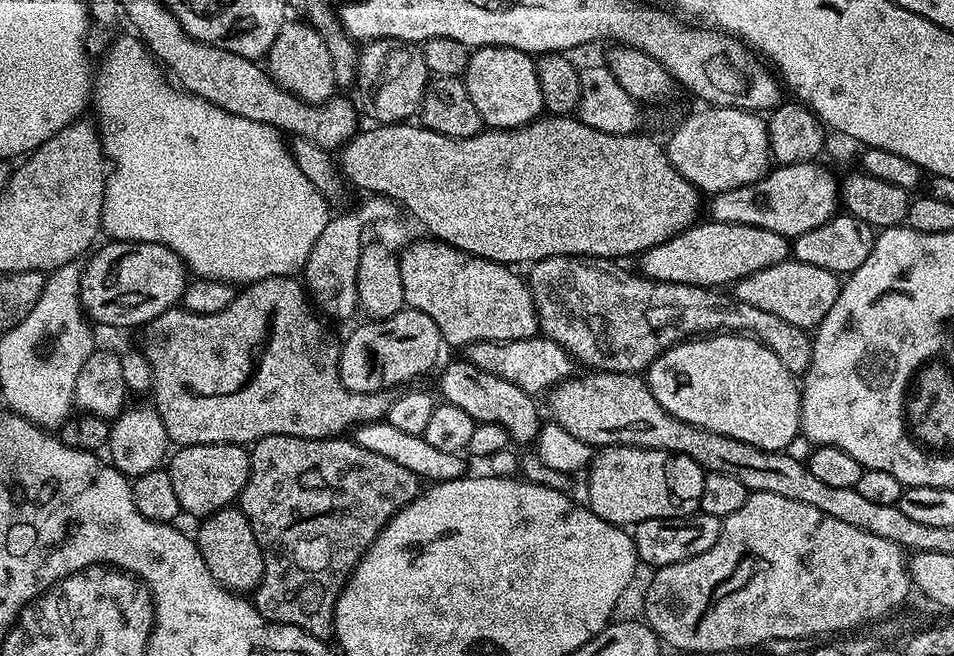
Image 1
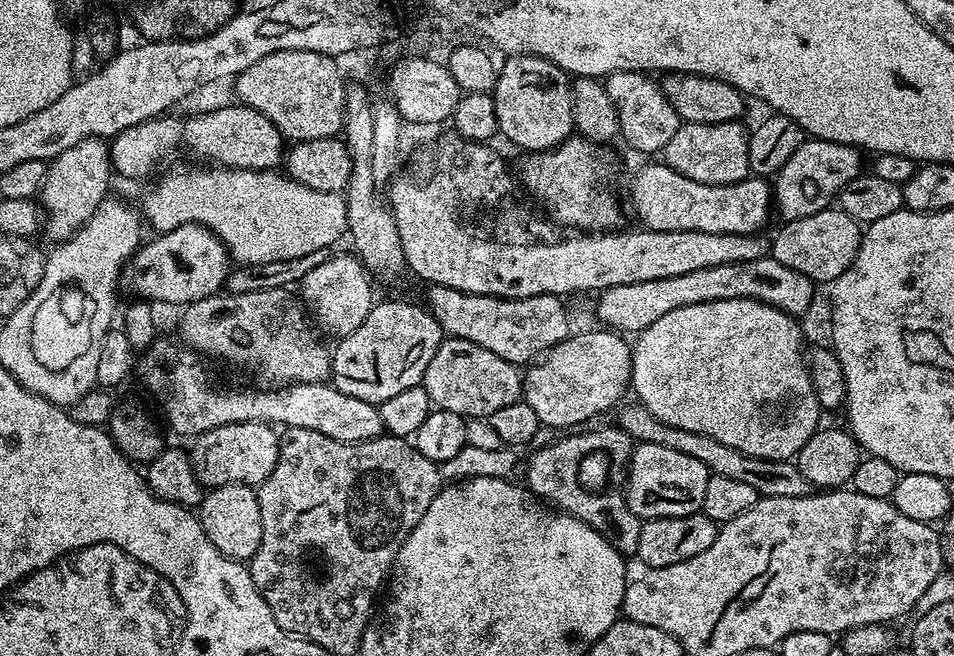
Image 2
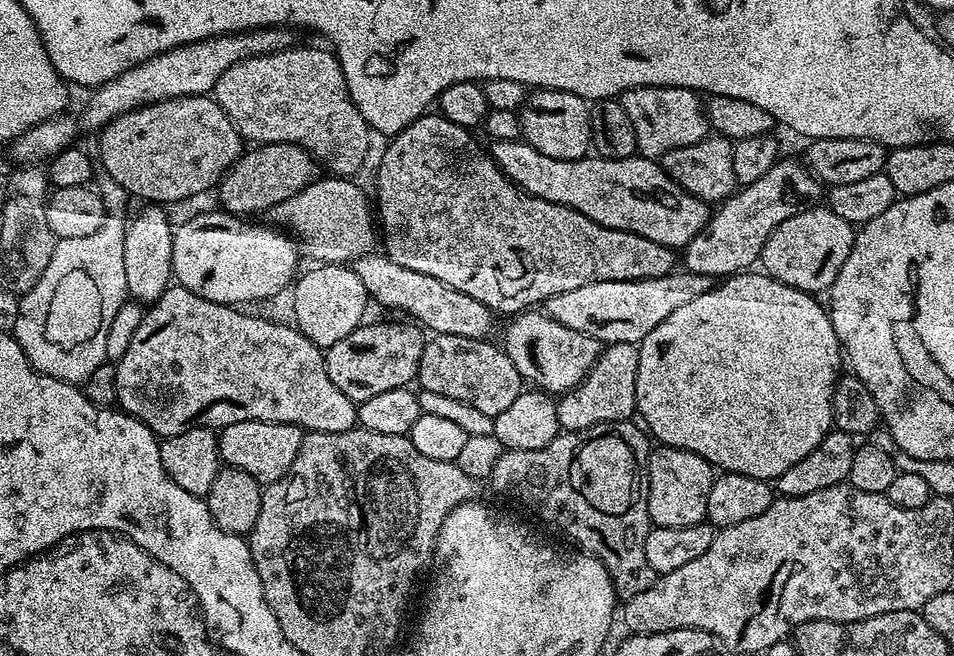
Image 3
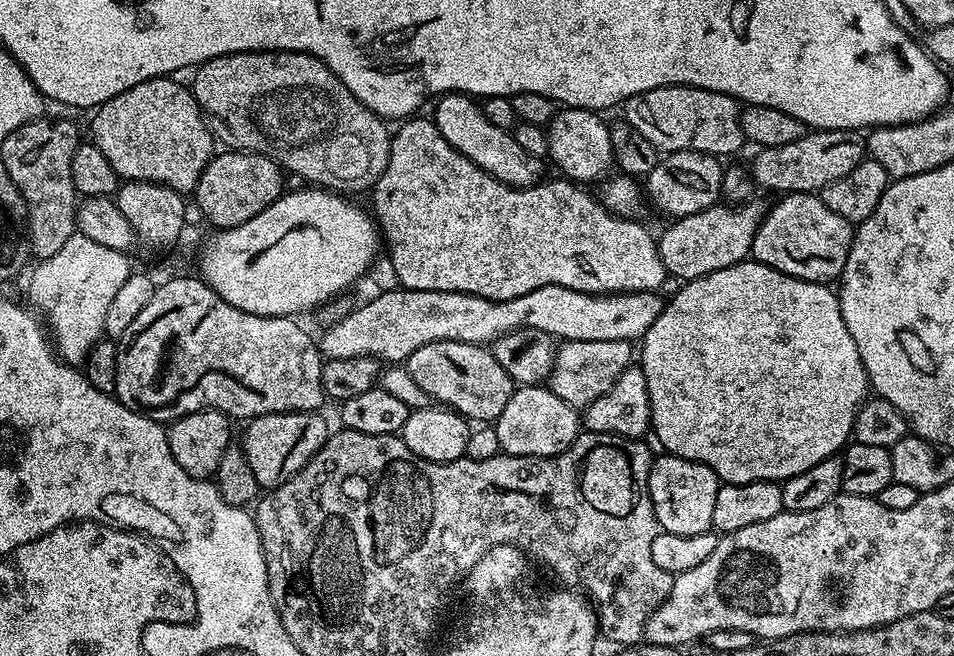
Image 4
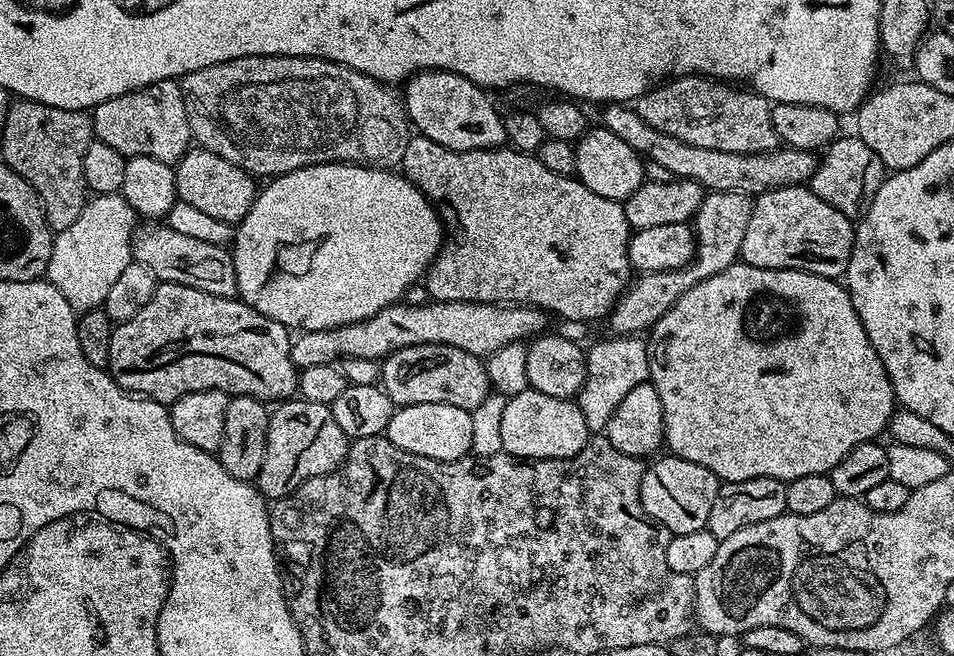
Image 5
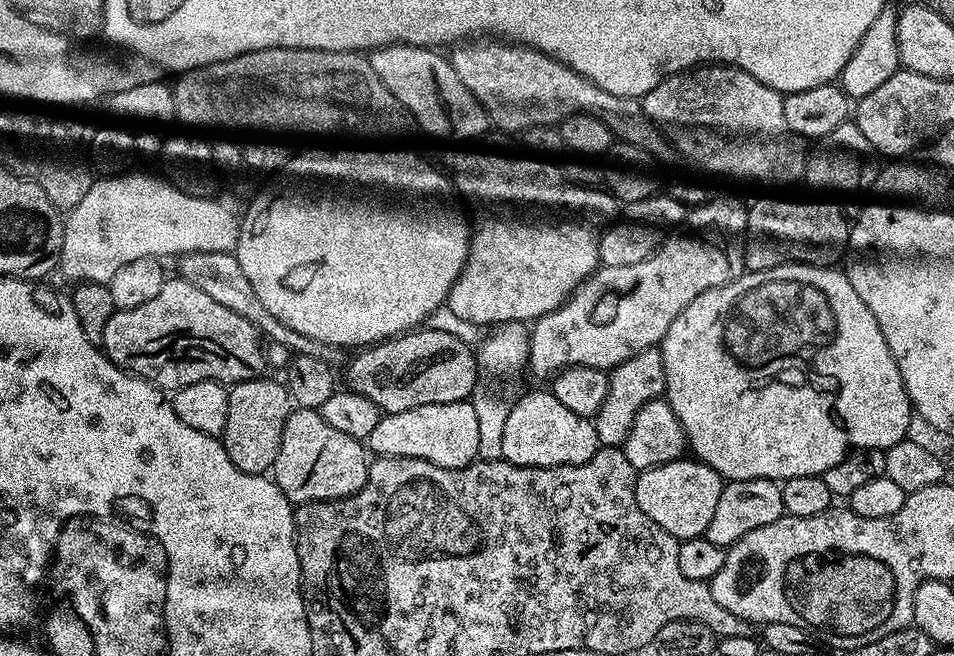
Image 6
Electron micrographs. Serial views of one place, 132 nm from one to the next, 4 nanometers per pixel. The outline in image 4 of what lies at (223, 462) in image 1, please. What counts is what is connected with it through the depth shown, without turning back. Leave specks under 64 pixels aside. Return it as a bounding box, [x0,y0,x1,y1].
[242,411,330,489]

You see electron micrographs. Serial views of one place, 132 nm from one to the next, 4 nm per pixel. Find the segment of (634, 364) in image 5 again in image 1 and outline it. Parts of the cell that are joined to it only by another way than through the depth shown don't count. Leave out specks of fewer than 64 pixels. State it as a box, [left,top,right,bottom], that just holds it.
[398,238,537,345]

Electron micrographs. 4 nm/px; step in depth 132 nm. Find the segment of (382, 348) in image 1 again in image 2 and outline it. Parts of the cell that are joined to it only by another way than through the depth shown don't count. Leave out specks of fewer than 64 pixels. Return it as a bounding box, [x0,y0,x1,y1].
[331,300,446,406]

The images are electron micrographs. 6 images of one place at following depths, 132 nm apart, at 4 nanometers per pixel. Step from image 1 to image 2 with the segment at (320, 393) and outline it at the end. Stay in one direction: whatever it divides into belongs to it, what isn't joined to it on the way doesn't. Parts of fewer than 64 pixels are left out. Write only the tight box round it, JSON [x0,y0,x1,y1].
[180,288,332,385]

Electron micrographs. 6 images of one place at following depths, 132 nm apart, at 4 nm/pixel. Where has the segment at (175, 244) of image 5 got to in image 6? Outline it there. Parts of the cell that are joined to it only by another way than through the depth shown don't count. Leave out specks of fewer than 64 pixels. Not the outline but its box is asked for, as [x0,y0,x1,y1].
[175,252,310,354]

